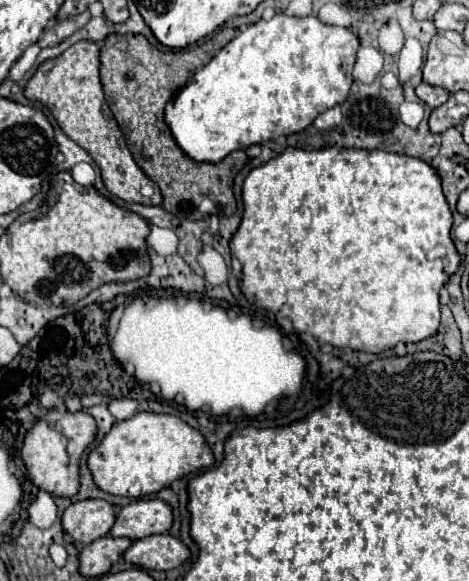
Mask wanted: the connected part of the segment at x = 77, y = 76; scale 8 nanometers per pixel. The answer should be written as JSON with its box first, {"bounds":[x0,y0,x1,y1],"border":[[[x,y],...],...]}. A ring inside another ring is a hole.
{"bounds":[23,41,161,205],"border":[[[79,41],[71,45],[67,51],[63,51],[59,57],[43,61],[37,67],[35,75],[27,81],[23,95],[27,99],[39,101],[45,107],[49,107],[63,133],[69,139],[73,139],[79,147],[83,147],[99,165],[103,183],[113,195],[129,203],[141,203],[141,205],[161,203],[161,193],[157,185],[149,181],[149,177],[145,177],[145,173],[141,173],[141,169],[133,161],[133,155],[125,145],[121,129],[113,119],[113,113],[105,101],[103,87],[99,81],[99,47],[93,41]],[[143,185],[153,187],[153,197],[143,197],[139,193]]]}

